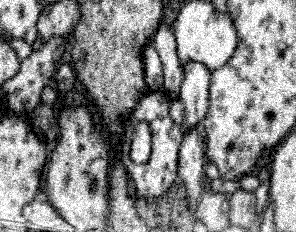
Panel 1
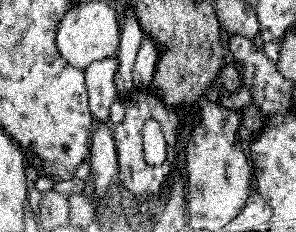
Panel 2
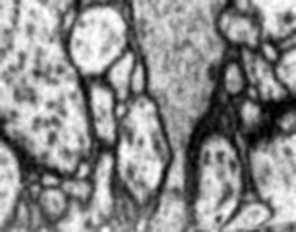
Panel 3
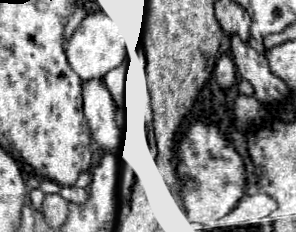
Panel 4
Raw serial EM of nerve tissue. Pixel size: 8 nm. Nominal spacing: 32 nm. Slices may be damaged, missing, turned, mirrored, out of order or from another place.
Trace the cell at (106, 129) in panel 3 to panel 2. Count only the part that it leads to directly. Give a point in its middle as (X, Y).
(100, 76)

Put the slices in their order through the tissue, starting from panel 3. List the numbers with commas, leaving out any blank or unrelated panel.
3, 4, 1, 2

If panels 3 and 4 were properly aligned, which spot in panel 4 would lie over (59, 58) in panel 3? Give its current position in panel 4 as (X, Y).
(61, 64)

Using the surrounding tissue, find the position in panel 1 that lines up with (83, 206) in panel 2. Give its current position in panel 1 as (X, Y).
(212, 206)

